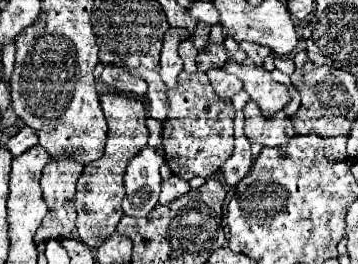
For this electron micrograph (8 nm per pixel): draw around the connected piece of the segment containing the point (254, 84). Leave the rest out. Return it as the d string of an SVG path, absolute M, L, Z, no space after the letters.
M227 60L223 68L241 78L243 90L251 96L251 100L255 100L263 116L275 116L289 104L291 96L287 92L287 86L275 82L265 68L251 64L251 60L245 60L243 64Z

